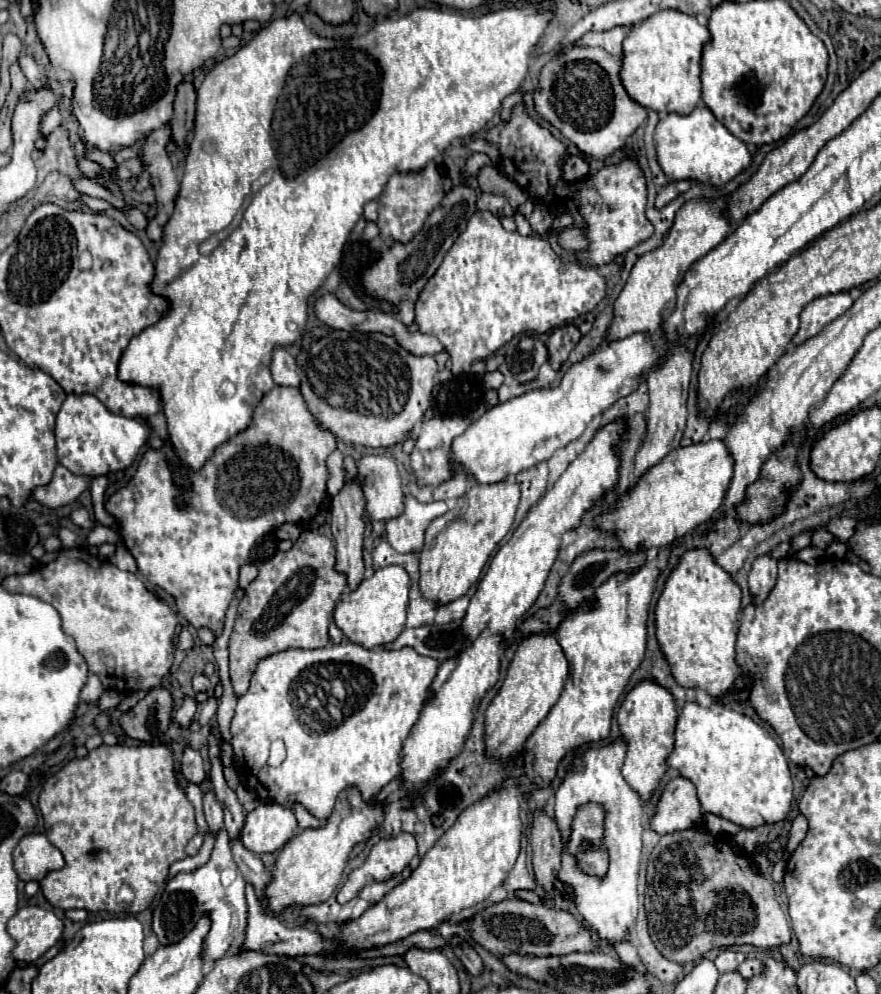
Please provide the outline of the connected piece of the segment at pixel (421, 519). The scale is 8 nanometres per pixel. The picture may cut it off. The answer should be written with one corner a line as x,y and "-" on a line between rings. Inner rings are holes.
413,495
403,497
403,513
385,523
389,545
397,553
417,553
423,549
427,525
447,511
443,501
421,503

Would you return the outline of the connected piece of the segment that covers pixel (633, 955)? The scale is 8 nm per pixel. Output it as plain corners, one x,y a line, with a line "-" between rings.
617,941
613,947
615,947
615,951
617,951
619,959
621,959
625,965
631,965
631,967
639,965
637,949
635,949
635,947
633,947
629,941

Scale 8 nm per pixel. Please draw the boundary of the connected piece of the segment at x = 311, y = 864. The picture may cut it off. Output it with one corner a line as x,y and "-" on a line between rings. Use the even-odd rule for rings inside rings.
355,789
343,791
325,827
305,829
283,847
271,869
271,885
267,885
267,905
263,905
263,909
269,915
275,915
279,909
307,907
327,901
341,881
351,847
365,841
381,821
383,805
363,801

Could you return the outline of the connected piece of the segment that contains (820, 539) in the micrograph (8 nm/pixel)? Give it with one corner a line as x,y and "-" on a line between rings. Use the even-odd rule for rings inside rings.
819,527
819,529
815,529
815,533
813,533
813,537
811,537
811,545
815,545
815,547
819,547
819,549
825,549
829,543
833,543
835,541
835,537
825,529
825,527

